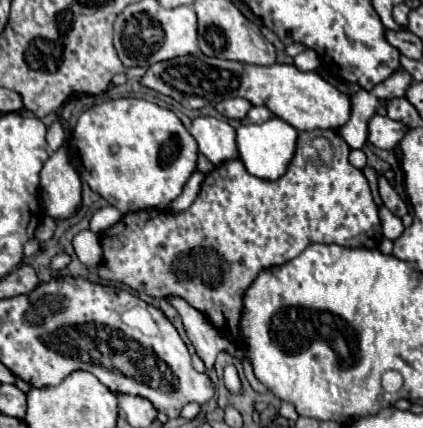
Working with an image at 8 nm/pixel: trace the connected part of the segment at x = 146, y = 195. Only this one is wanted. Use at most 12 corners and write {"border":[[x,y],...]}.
{"border":[[144,99],[84,111],[70,163],[122,213],[164,209],[196,139]]}

